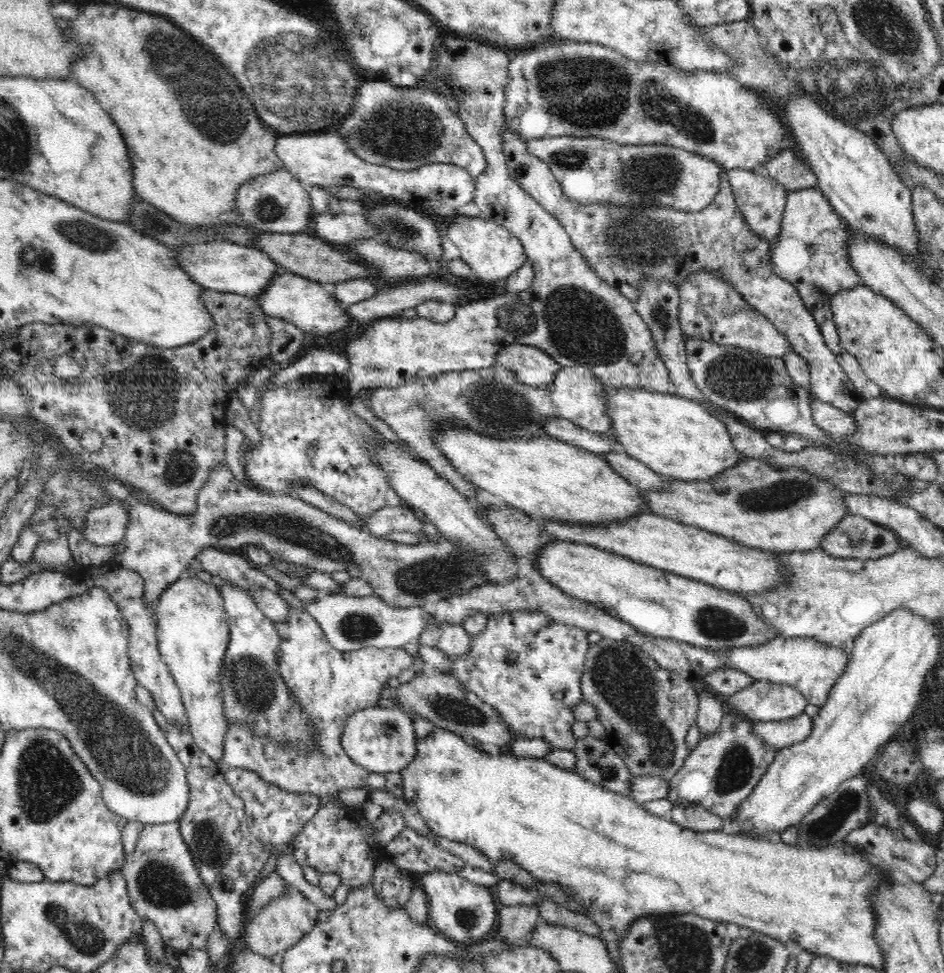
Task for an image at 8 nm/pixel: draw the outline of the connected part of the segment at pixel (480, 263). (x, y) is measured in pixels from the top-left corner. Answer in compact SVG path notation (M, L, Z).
M454 214L448 224L448 239L460 249L460 256L473 270L473 275L480 280L504 282L511 272L518 270L527 261L524 246L520 240L504 226L497 225L492 219Z

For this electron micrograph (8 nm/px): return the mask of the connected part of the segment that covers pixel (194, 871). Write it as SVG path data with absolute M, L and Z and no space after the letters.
M179 821L144 825L134 852L120 869L128 887L132 908L143 922L154 923L164 946L178 952L205 948L208 937L217 928L217 906L182 838Z

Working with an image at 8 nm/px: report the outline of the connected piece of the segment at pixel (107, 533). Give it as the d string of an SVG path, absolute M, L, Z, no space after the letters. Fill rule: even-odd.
M114 499L98 508L86 512L86 528L82 536L90 543L100 546L118 544L125 537L128 524L128 505Z

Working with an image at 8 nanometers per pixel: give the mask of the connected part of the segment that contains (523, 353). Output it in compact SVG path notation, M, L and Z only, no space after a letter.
M518 343L507 344L495 356L496 364L511 370L520 384L544 386L553 381L561 366L543 350Z

